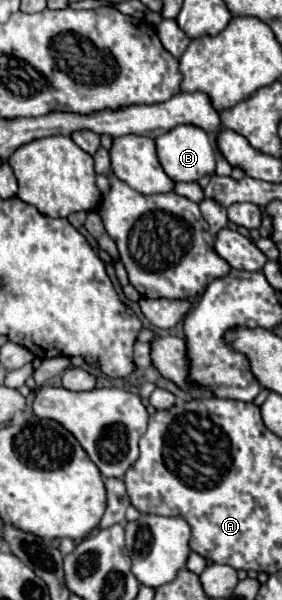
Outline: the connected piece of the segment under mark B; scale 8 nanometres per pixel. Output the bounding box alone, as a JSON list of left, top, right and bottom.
[156,125,216,181]

